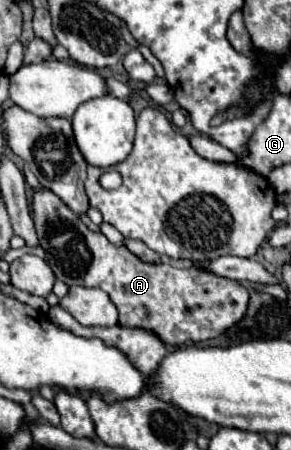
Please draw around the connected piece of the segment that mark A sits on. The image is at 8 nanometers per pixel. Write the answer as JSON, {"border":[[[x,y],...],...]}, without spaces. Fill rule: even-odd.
{"border":[[[38,189],[32,195],[32,219],[38,233],[40,247],[46,253],[46,259],[54,271],[54,275],[68,283],[68,285],[82,285],[82,287],[98,287],[106,291],[112,303],[118,307],[120,323],[124,327],[150,327],[150,331],[158,331],[168,345],[182,345],[186,341],[206,341],[222,335],[232,325],[242,321],[248,309],[248,289],[240,283],[212,275],[208,271],[198,271],[196,267],[190,269],[174,269],[172,265],[162,263],[146,263],[130,253],[126,247],[114,247],[102,233],[90,231],[80,217],[62,203],[58,195],[50,189]]]}

